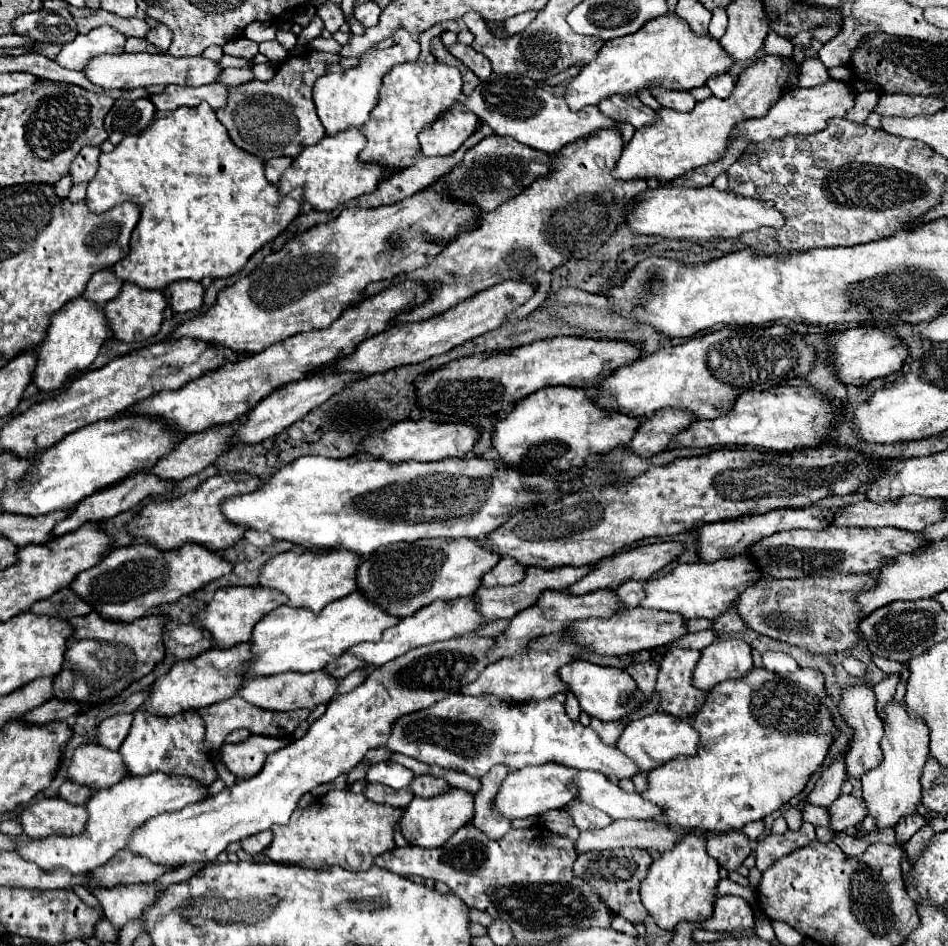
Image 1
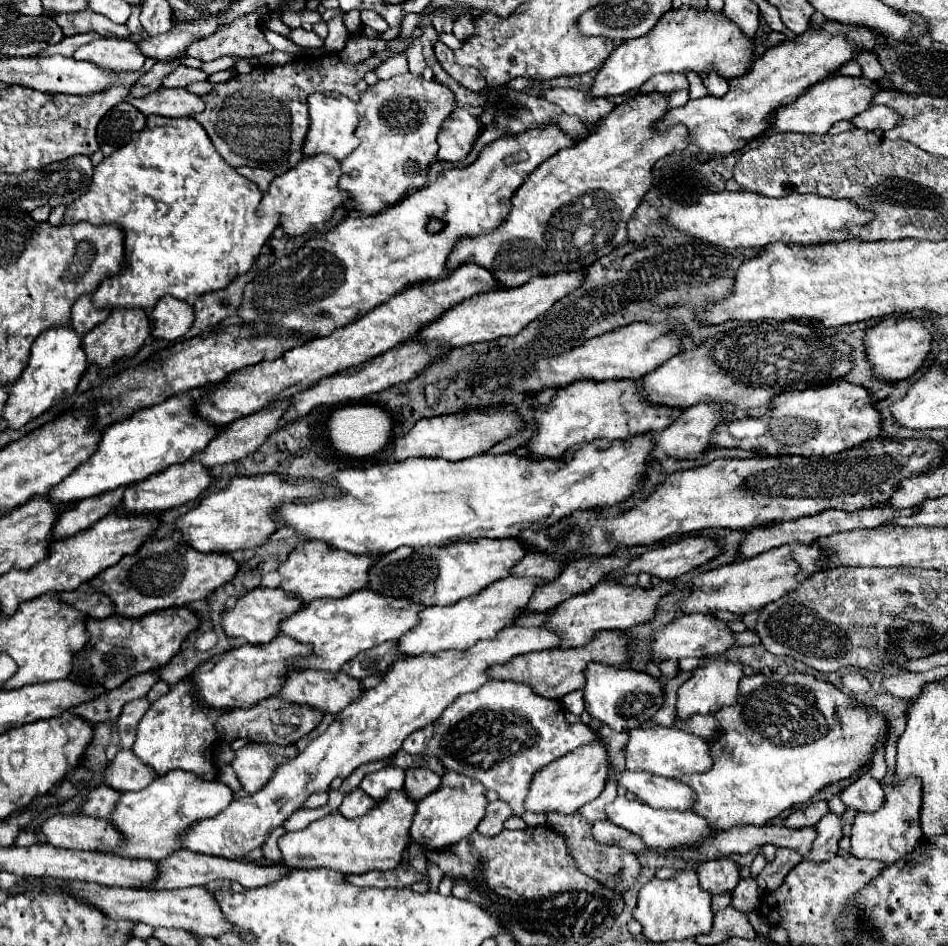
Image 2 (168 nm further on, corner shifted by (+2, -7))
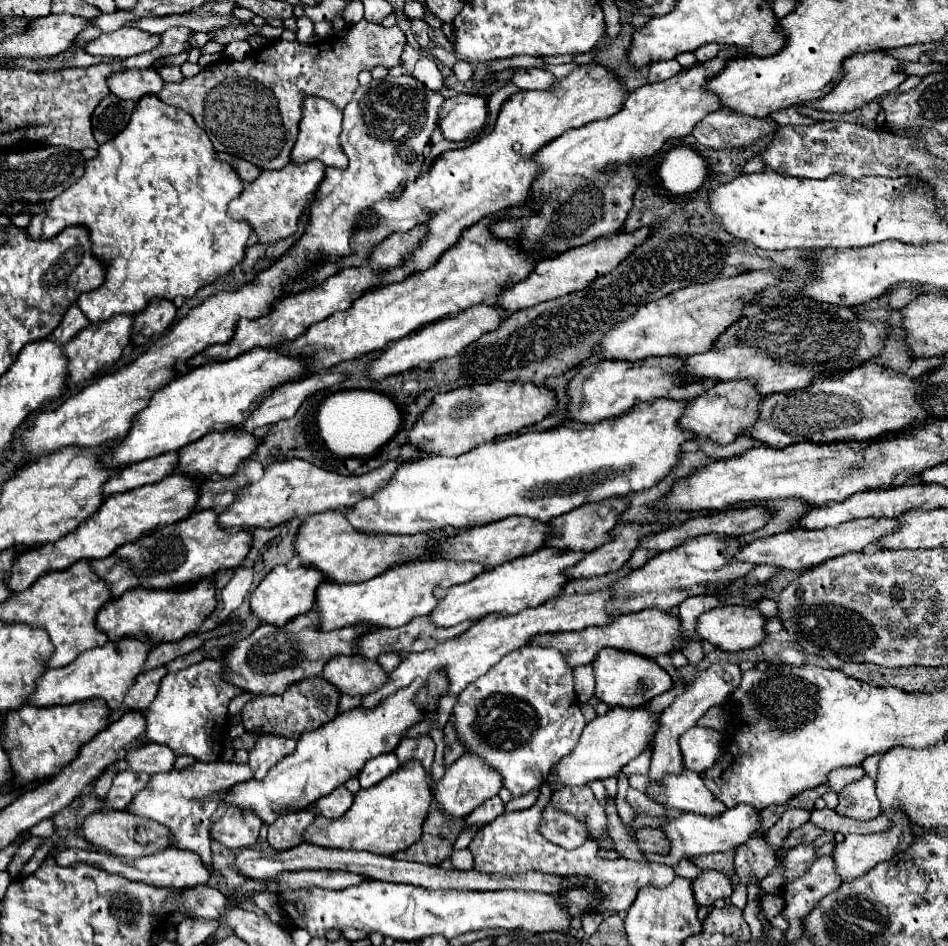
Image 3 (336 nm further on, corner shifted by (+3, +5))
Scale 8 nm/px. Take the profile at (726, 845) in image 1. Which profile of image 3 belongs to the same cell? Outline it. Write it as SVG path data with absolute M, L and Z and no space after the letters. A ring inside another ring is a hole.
M702 870L702 876L692 882L694 898L700 906L712 906L718 898L728 898L732 894L732 882L720 870Z

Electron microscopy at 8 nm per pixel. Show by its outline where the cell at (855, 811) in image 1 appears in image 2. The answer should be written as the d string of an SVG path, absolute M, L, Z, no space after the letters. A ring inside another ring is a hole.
M825 814L823 820L819 820L819 824L815 826L817 828L817 838L813 842L813 848L807 856L807 860L815 862L815 864L821 864L821 862L827 862L831 860L835 854L837 854L837 842L841 840L841 818L837 814Z

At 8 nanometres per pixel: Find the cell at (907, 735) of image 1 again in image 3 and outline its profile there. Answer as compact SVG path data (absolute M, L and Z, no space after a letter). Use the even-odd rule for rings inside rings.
M890 808L890 812L886 812L888 820L890 820L890 828L886 828L886 832L876 832L876 834L848 834L844 838L844 842L836 844L834 848L834 862L836 862L836 870L842 876L842 880L854 880L858 876L862 876L864 872L868 872L870 868L874 868L876 864L890 860L896 852L906 850L912 844L915 838L911 832L911 822L908 816L900 810L900 808Z

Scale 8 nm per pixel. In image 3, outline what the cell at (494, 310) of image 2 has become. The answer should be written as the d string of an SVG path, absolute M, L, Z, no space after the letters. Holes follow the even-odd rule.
M646 228L634 232L634 234L616 234L614 238L598 238L590 244L572 248L570 252L562 252L562 256L554 256L554 258L546 258L542 262L536 264L536 268L528 274L528 278L520 280L518 284L502 290L498 296L494 296L494 306L506 310L506 312L516 312L516 310L524 310L524 308L532 308L538 306L546 300L552 298L560 298L564 294L576 292L586 288L594 278L612 272L636 246L642 244L642 240L648 236L650 232Z

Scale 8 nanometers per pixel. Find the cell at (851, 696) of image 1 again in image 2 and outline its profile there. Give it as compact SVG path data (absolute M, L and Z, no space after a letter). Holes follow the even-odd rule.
M869 774L855 780L839 796L845 802L847 810L853 810L855 814L877 812L883 806L883 798L885 798L881 784L873 780Z

